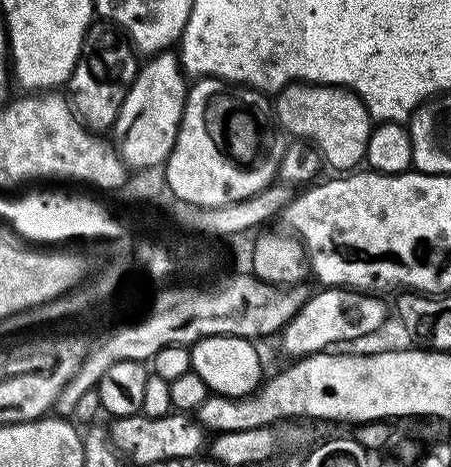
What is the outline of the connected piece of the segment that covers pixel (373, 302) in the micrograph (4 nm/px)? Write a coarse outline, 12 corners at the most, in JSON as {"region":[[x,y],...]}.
{"region":[[322,288],[286,322],[300,359],[384,325],[386,300]]}

